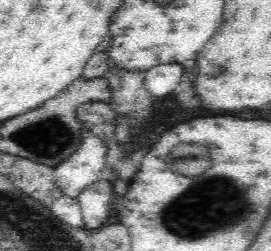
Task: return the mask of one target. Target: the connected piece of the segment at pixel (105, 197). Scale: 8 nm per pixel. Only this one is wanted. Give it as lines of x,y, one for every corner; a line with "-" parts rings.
99,179
89,184
77,196
82,219
86,230
90,232
110,222
109,212
111,211
111,200
114,196
110,181

